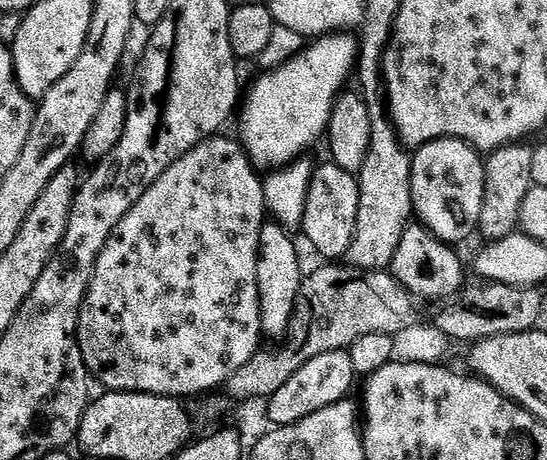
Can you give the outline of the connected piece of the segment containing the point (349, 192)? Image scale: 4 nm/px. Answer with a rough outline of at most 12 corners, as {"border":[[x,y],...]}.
{"border":[[318,164],[301,235],[330,262],[352,246],[356,176]]}

